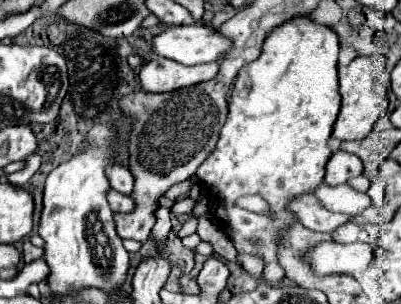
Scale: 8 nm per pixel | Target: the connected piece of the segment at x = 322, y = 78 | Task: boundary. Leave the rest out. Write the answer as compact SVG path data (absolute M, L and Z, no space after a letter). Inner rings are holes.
M307 17L291 19L291 21L287 21L285 25L279 25L275 31L271 31L271 35L269 35L269 37L265 39L265 43L263 43L261 55L259 55L255 61L251 61L249 65L241 67L241 71L237 73L237 79L235 79L235 85L233 85L233 93L231 93L231 99L229 99L229 115L227 115L227 121L225 121L225 125L223 125L223 129L221 129L217 147L215 147L215 151L205 159L205 163L197 169L197 181L201 183L203 191L209 193L209 195L213 195L213 199L219 201L219 203L223 203L223 207L225 207L227 219L221 221L221 223L223 223L223 227L227 229L227 239L235 245L237 253L243 253L243 251L247 251L247 247L253 247L251 253L259 255L261 261L265 263L265 273L263 273L263 277L265 277L265 281L267 281L269 285L279 285L279 283L285 279L285 271L283 271L283 267L279 265L279 259L277 259L277 245L279 245L279 243L277 243L277 231L281 231L281 227L289 227L289 223L293 223L293 219L297 219L295 215L285 215L285 211L281 211L281 209L285 209L285 203L289 203L289 199L293 199L293 195L307 195L307 193L313 193L313 191L323 183L325 165L327 165L329 157L333 155L331 149L329 149L329 145L327 145L327 141L329 141L329 137L331 137L331 127L333 127L333 123L335 123L335 119L337 119L339 103L341 103L339 91L337 91L337 55L339 55L339 39L337 39L337 33L331 31L329 27L325 27L325 25L313 23L313 21L307 19ZM243 195L261 195L261 197L269 203L271 211L275 213L275 219L269 219L269 217L263 217L263 215L257 215L257 213L251 213L251 211L247 211L247 209L237 207L237 205L235 205L235 197L243 197Z

